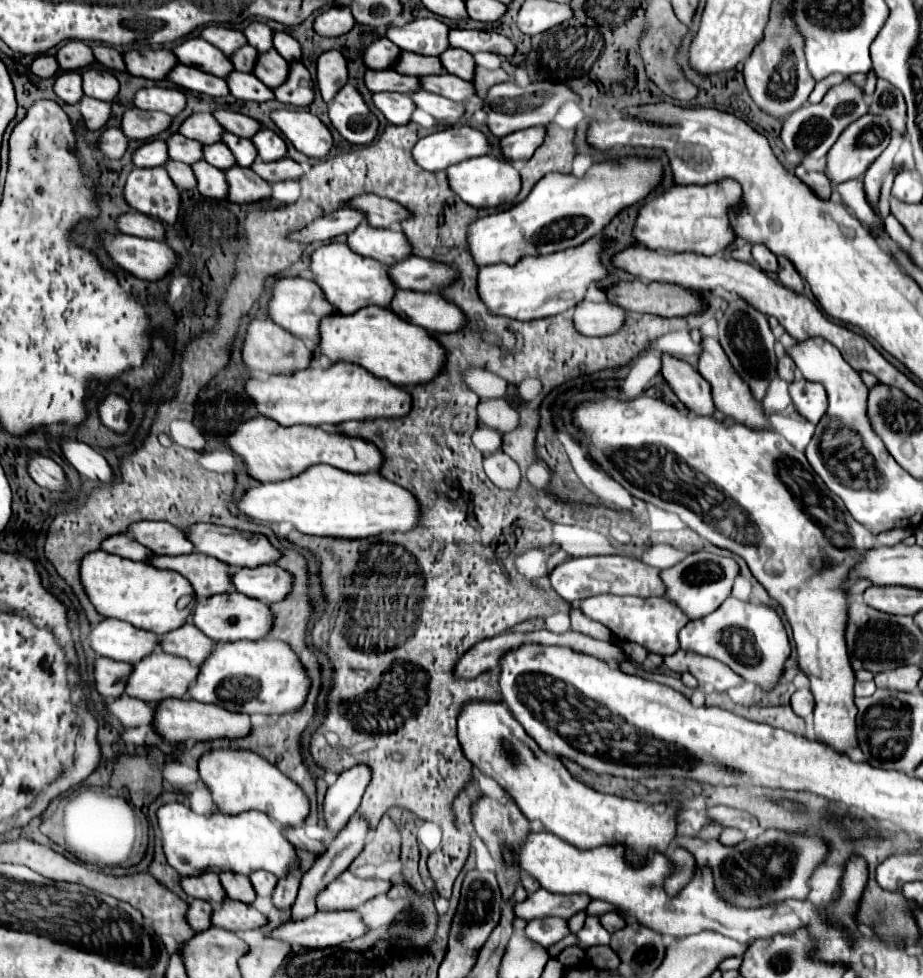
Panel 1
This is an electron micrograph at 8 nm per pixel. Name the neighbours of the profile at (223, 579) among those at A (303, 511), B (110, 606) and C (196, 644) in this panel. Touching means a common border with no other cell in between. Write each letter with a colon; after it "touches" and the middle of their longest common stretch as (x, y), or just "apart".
A: apart
B: touches (176, 571)
C: apart

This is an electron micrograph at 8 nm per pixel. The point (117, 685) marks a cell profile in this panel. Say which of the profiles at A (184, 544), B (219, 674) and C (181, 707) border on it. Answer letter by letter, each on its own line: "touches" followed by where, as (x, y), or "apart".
A: apart
B: apart
C: apart

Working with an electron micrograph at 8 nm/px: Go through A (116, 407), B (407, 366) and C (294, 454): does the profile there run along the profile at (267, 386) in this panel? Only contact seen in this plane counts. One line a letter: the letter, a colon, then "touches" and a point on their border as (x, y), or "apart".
A: apart
B: touches (378, 376)
C: touches (290, 424)

